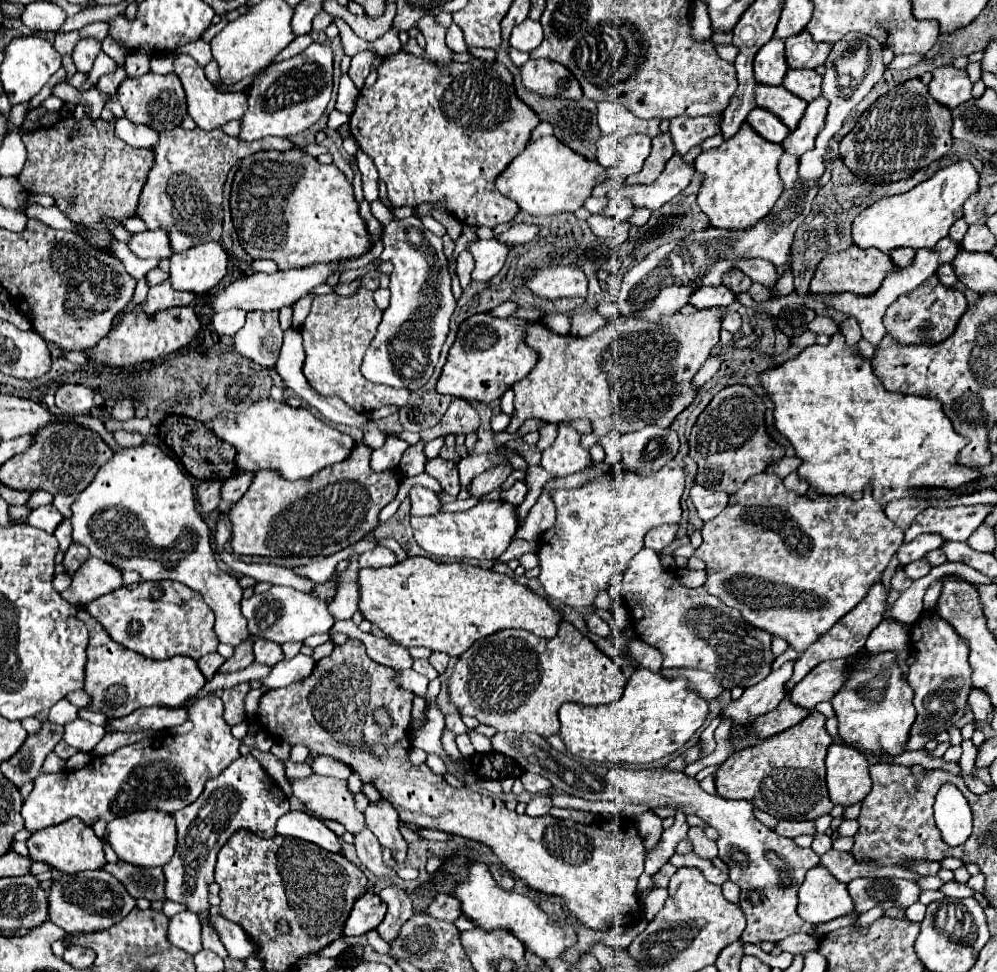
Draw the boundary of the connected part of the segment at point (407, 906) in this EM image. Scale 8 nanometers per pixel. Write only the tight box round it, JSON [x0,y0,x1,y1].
[376,885,414,943]

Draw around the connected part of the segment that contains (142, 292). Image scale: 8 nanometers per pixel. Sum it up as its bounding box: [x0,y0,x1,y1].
[112,279,148,328]

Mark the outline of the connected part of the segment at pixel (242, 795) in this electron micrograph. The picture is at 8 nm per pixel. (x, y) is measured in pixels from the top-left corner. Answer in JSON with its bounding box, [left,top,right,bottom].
[164,755,288,915]

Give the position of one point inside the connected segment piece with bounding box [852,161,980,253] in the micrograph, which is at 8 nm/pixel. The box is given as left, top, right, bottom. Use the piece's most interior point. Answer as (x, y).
(920, 218)

